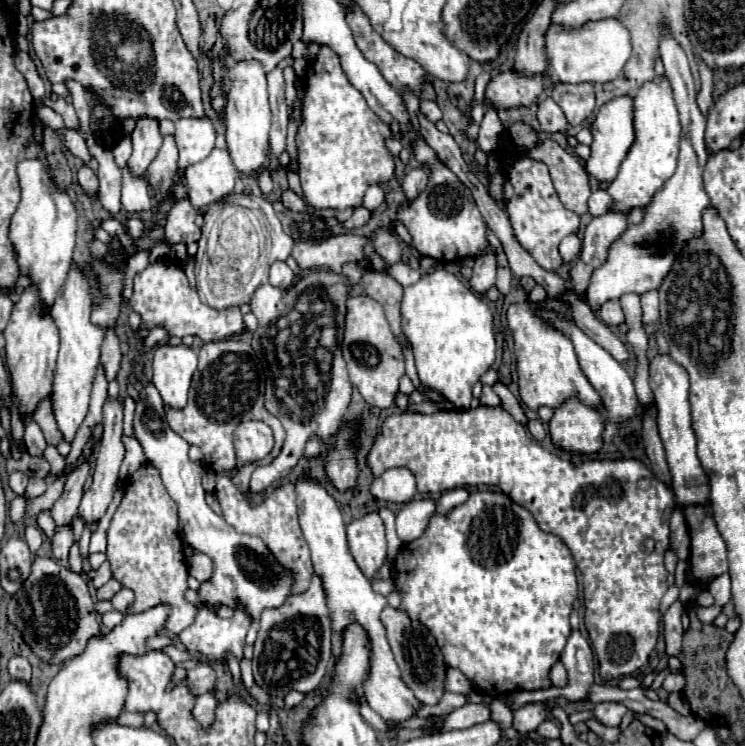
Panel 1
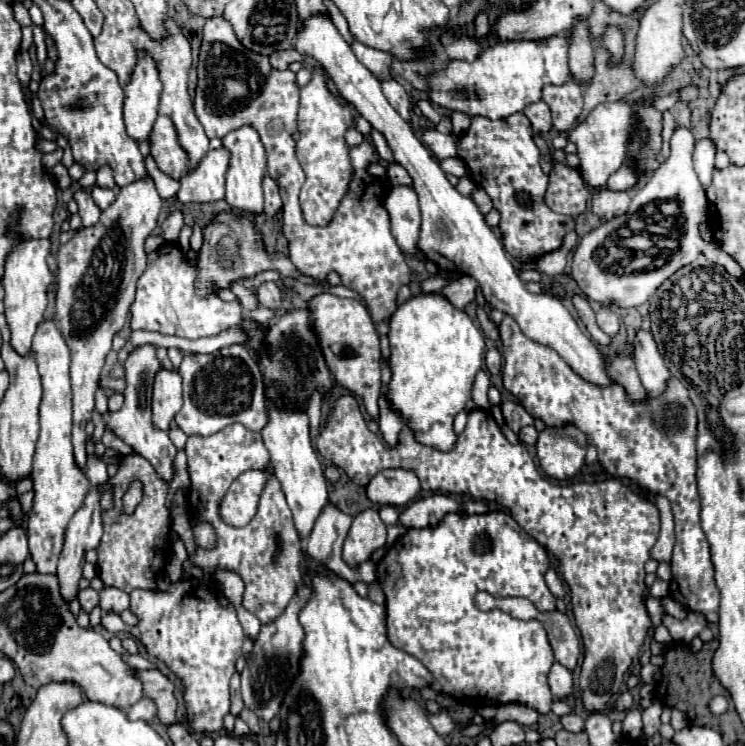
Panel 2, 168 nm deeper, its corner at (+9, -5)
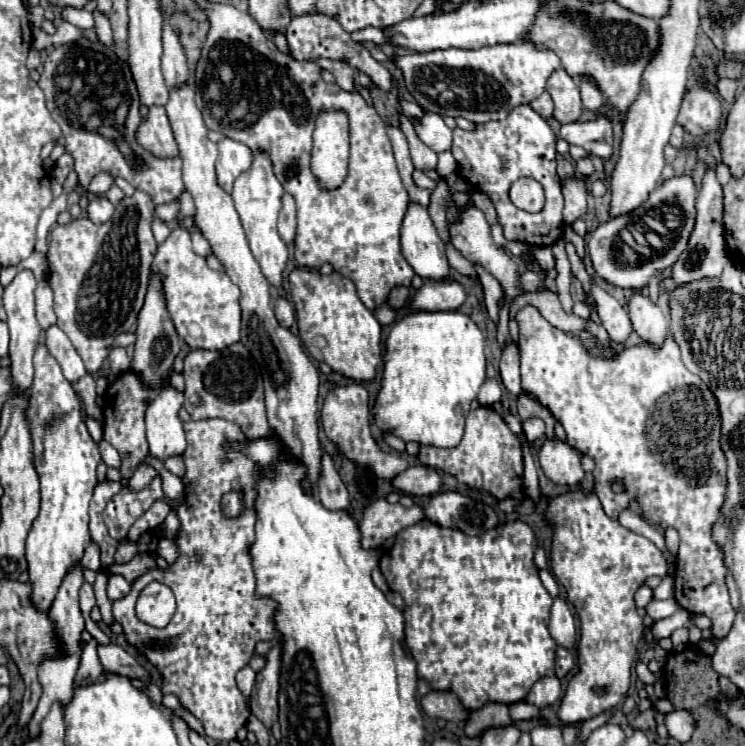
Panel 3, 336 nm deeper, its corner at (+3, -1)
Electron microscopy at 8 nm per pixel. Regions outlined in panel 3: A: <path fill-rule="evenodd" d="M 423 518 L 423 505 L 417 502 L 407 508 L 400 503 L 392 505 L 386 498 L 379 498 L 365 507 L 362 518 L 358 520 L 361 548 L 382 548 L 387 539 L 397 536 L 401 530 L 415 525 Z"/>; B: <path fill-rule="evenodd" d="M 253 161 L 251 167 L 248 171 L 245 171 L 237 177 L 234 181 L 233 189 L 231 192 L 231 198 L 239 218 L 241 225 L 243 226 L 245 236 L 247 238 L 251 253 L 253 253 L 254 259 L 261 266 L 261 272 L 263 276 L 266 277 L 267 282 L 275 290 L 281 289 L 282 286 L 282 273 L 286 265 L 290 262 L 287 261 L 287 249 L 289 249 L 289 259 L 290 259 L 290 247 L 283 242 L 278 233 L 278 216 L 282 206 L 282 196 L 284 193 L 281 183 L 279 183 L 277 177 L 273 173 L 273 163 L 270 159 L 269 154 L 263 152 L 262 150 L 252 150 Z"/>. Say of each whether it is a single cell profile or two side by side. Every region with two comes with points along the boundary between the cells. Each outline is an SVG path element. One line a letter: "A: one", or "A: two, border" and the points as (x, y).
A: one
B: one

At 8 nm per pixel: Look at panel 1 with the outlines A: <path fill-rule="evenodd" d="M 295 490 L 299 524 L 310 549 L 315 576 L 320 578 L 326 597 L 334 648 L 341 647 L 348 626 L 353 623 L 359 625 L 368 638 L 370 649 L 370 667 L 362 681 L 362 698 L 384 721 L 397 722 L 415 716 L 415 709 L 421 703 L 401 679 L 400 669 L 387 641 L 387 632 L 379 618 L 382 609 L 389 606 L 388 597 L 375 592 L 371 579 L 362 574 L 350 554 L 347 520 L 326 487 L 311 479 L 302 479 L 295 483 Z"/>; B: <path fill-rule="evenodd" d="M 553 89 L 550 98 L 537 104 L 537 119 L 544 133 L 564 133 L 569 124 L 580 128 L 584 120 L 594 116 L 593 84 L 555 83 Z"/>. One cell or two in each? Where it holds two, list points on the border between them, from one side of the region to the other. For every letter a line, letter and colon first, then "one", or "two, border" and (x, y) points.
A: one
B: two, border (551, 96), (551, 99), (563, 111), (568, 124)

